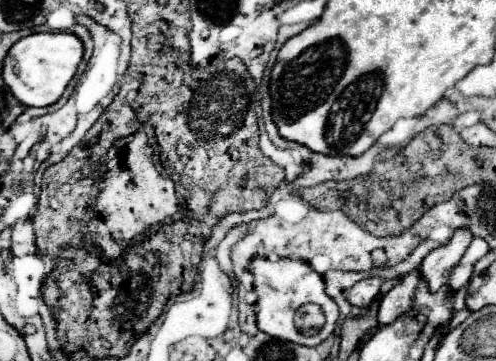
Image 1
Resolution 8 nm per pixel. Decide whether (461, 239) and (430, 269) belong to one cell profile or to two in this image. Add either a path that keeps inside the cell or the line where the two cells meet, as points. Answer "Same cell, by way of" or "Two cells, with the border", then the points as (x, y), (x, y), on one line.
Same cell, by way of (434, 269)

